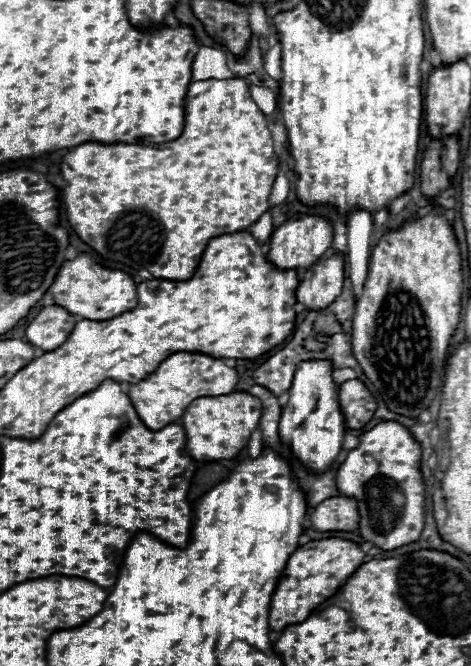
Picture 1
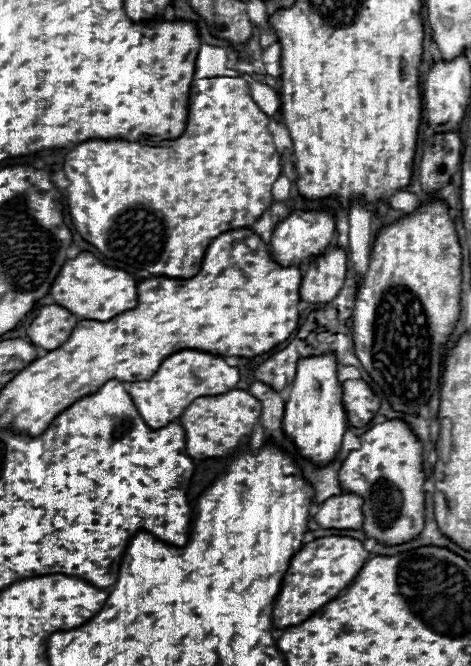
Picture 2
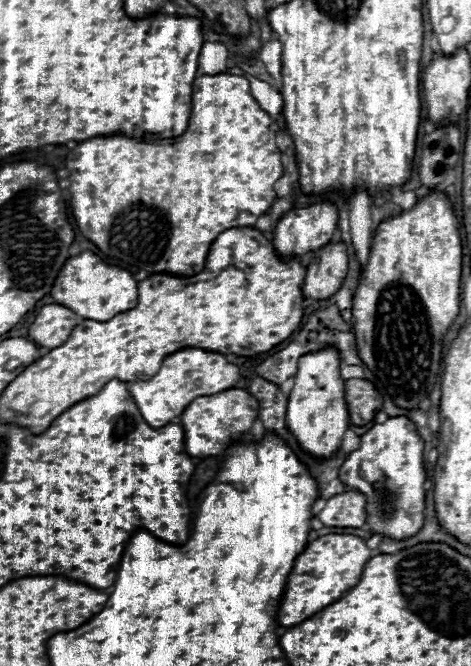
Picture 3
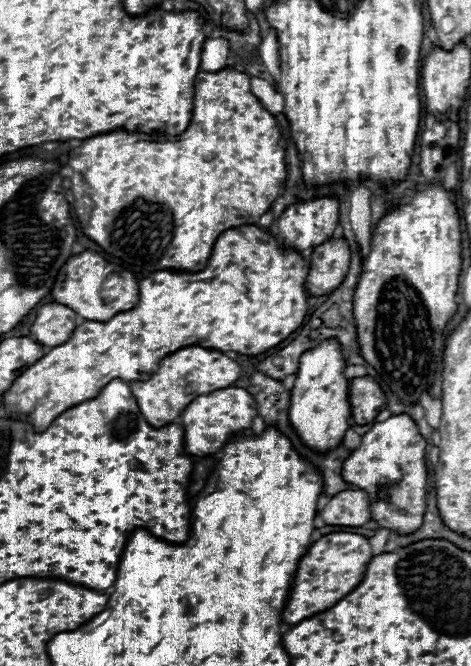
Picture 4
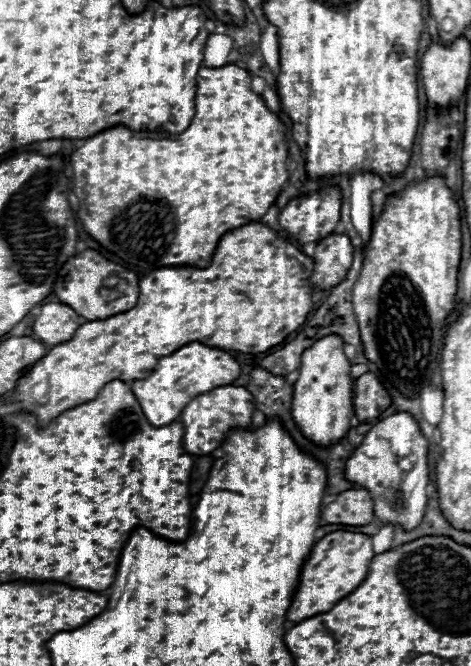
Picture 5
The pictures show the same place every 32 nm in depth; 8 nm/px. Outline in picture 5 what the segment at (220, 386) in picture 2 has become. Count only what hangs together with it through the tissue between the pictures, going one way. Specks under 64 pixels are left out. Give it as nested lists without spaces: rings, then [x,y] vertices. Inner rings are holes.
[[[190,342],[176,350],[174,354],[160,360],[158,368],[144,380],[132,380],[130,388],[134,396],[138,396],[138,402],[142,404],[144,416],[154,426],[166,426],[174,422],[182,408],[198,394],[210,392],[218,386],[228,386],[240,376],[240,364],[234,356],[230,356],[222,348],[206,346],[202,342]]]

